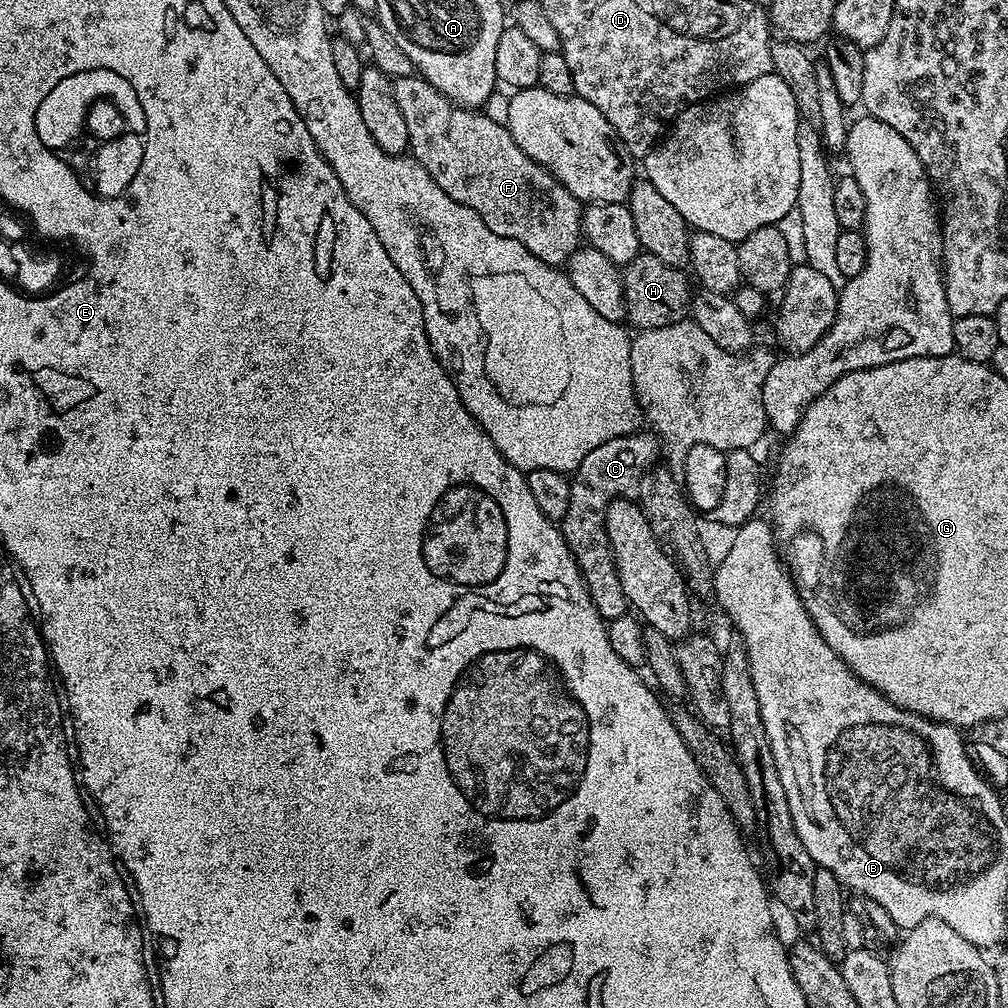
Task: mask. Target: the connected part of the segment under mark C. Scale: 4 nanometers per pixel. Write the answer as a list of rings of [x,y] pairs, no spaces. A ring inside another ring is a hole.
[[[641,430],[632,432],[628,436],[610,438],[610,442],[602,442],[602,446],[594,446],[586,458],[571,473],[568,485],[570,486],[570,506],[566,509],[563,520],[559,521],[560,533],[564,535],[566,546],[570,554],[574,554],[574,562],[586,582],[586,590],[598,610],[598,614],[607,622],[614,618],[622,618],[629,615],[630,605],[626,594],[622,590],[622,582],[618,578],[616,563],[612,557],[612,551],[608,545],[608,535],[604,529],[604,512],[608,509],[613,500],[628,498],[639,489],[642,478],[646,473],[651,472],[656,460],[660,456],[662,441],[655,432],[651,430]]]

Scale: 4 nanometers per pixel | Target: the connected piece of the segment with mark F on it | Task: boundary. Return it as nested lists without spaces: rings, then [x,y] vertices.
[[[419,74],[411,76],[398,76],[392,80],[394,102],[398,110],[402,110],[402,119],[406,122],[406,134],[410,155],[454,198],[454,202],[464,204],[470,210],[477,212],[486,222],[494,234],[502,238],[517,240],[534,258],[553,266],[567,265],[569,258],[581,247],[582,233],[580,230],[580,217],[582,204],[554,178],[550,170],[546,170],[538,162],[526,154],[514,142],[510,130],[503,123],[500,124],[492,116],[487,116],[484,110],[463,108],[446,98],[430,82],[426,82]]]

